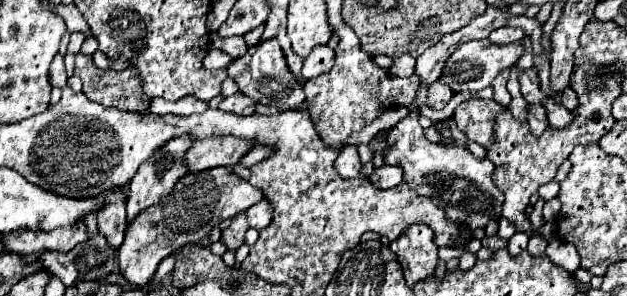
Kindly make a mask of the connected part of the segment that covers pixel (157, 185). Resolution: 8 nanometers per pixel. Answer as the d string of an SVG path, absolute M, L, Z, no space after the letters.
M185 135L185 137L175 137L173 141L167 141L157 153L153 153L147 161L143 161L143 165L139 167L139 173L135 175L135 181L131 181L129 185L129 199L127 199L127 221L131 223L145 207L155 205L163 195L167 195L175 181L179 181L179 177L183 177L187 173L187 165L185 165L185 153L191 149L193 141Z

